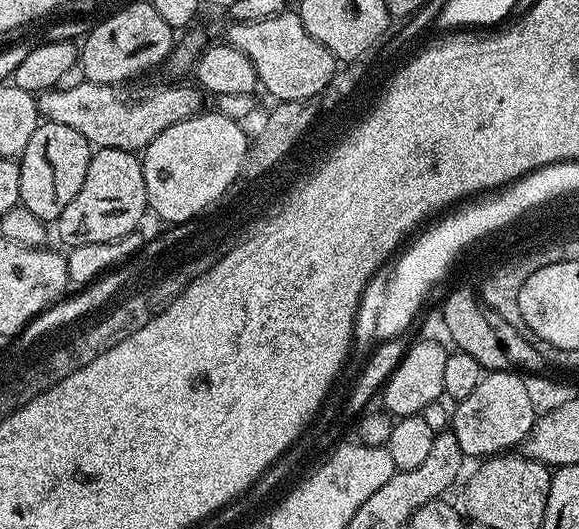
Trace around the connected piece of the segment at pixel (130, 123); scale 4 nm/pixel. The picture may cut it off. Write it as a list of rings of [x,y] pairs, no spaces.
[[[84,82],[75,85],[75,89],[59,89],[40,92],[36,96],[37,109],[42,120],[59,125],[71,125],[75,133],[83,133],[83,137],[94,148],[110,147],[124,151],[140,152],[163,129],[175,125],[179,121],[187,121],[192,115],[202,110],[202,92],[196,86],[190,87],[159,87],[155,91],[141,91],[138,95],[128,95],[125,89],[107,83]]]

